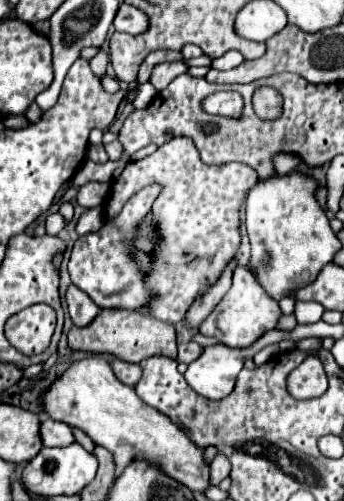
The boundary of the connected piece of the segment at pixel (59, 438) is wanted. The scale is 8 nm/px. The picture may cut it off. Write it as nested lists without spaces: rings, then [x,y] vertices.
[[[51,418],[41,422],[41,438],[43,438],[43,446],[69,446],[75,442],[71,426]]]

